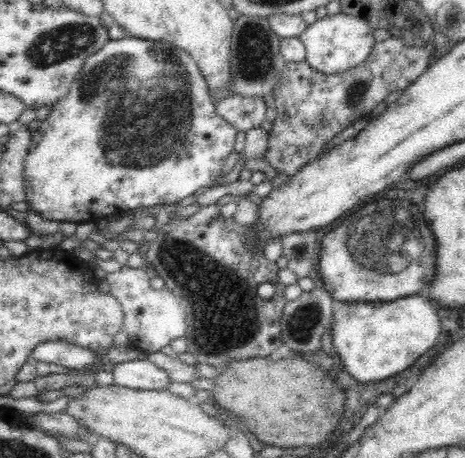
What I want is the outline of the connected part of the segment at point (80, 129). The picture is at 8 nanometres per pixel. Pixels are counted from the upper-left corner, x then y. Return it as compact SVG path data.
M129 35L122 39L107 41L103 49L99 49L97 53L93 53L85 61L83 69L75 77L69 93L51 107L50 116L48 119L41 121L38 132L32 137L27 157L25 157L25 169L23 171L29 210L40 214L47 220L59 223L83 224L88 222L96 225L100 220L108 220L111 216L119 216L121 213L136 210L139 207L175 204L189 196L198 195L203 189L208 188L221 173L225 159L234 151L233 147L235 147L235 139L238 133L236 127L233 127L215 113L215 104L209 97L211 97L209 86L201 68L197 66L197 61L189 52L175 46L175 44Z

